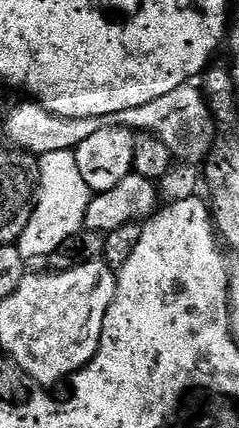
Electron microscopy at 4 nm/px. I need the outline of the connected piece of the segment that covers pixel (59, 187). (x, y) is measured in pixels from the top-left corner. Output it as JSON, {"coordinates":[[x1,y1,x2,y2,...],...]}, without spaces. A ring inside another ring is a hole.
{"coordinates":[[74,151,44,153,38,159,39,179,37,196,34,200,34,212,27,227,16,242,22,258,27,261,42,259,53,251,58,251,78,230,82,231,86,222,92,192,80,177,80,165,76,165]]}

